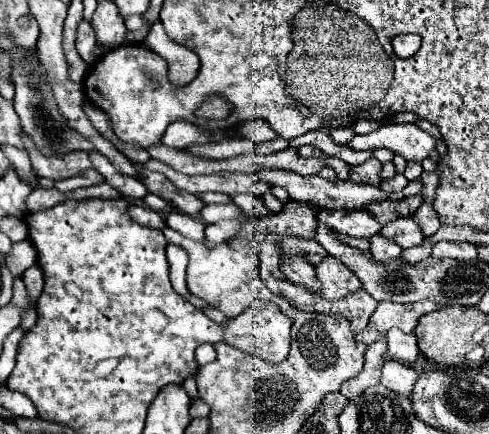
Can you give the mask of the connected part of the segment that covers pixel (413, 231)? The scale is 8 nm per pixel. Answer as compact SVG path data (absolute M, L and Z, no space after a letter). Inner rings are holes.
M398 217L396 221L390 221L388 225L384 225L380 233L386 235L388 239L396 239L396 243L400 243L402 249L414 247L424 241L424 233L412 217Z

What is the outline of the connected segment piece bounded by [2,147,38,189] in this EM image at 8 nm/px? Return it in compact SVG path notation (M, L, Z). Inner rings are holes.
M2 147L2 151L4 151L6 157L10 159L10 163L12 163L16 175L18 175L24 183L28 183L28 185L32 185L32 187L36 189L38 185L34 185L34 175L32 175L32 165L30 165L28 155L26 155L24 151L18 151L16 147Z

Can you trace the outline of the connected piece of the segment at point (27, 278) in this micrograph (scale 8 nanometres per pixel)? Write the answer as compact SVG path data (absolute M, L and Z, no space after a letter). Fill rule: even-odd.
M38 265L28 267L28 269L24 271L24 275L22 275L22 281L24 281L24 285L26 285L30 297L38 299L38 295L42 293L42 287L44 287L44 279L42 279L40 267L38 267Z

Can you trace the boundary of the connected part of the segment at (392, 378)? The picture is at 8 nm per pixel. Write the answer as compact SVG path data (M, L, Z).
M384 359L380 367L380 383L400 395L410 395L410 387L414 387L414 379L418 379L418 371L406 363L396 359Z

